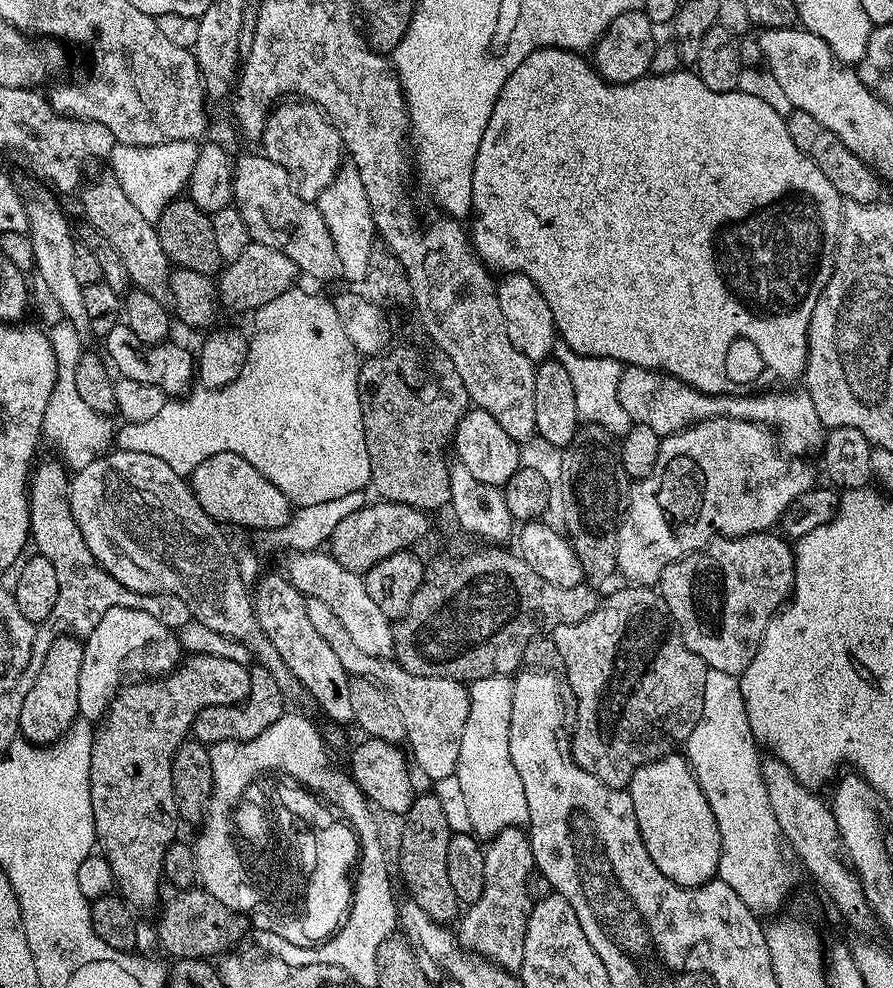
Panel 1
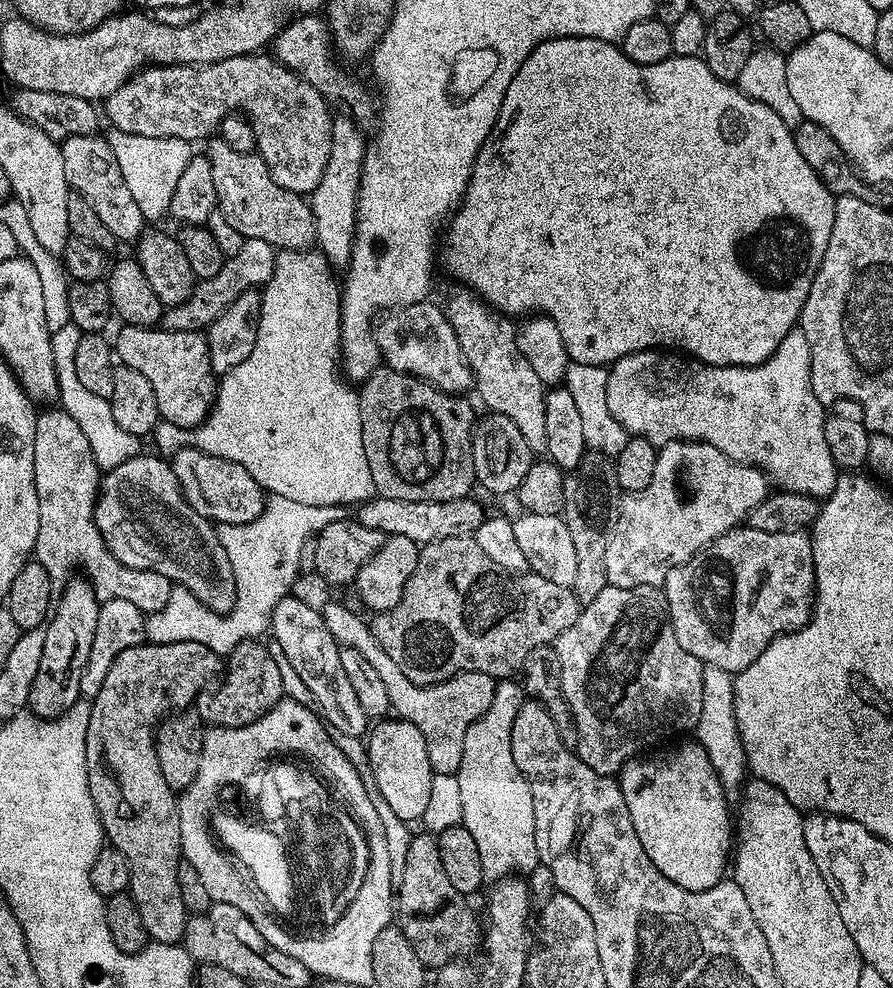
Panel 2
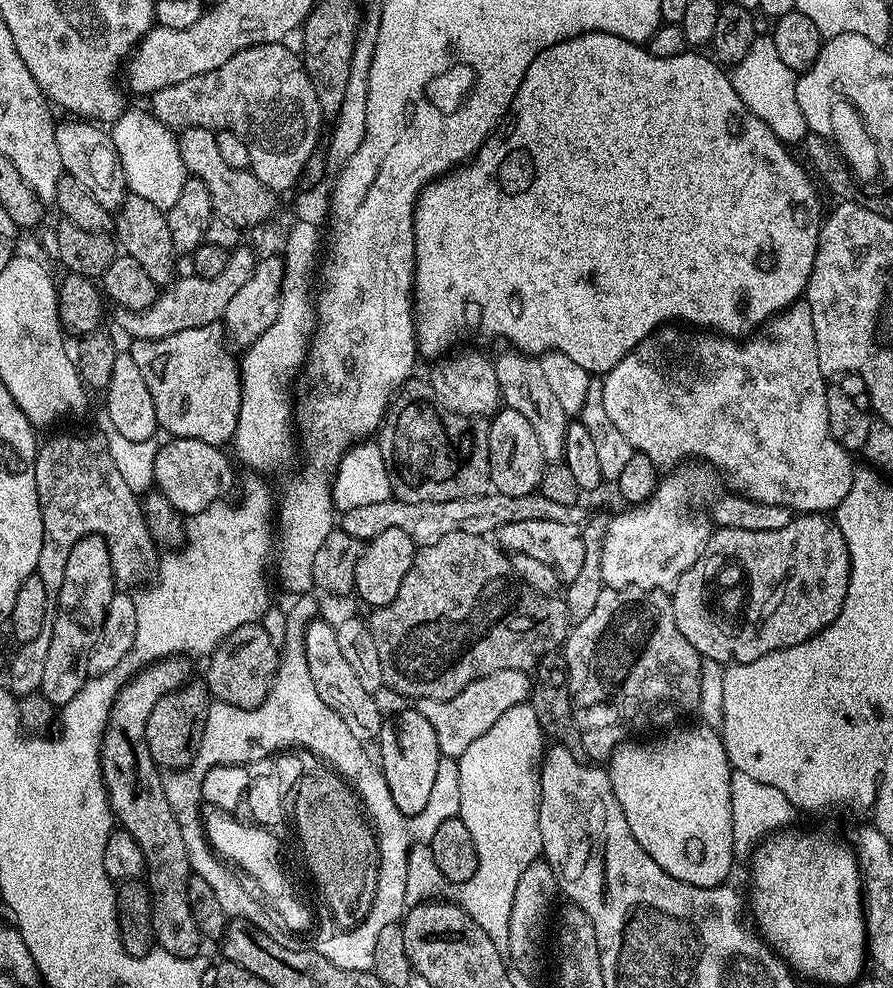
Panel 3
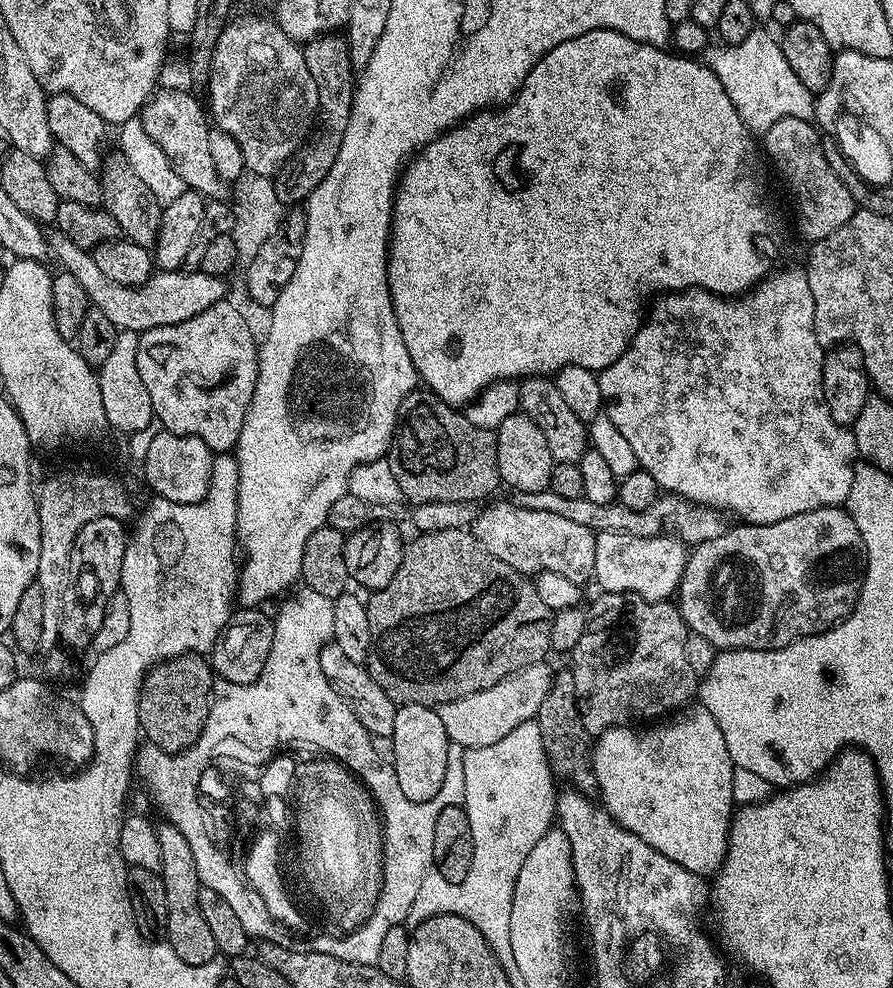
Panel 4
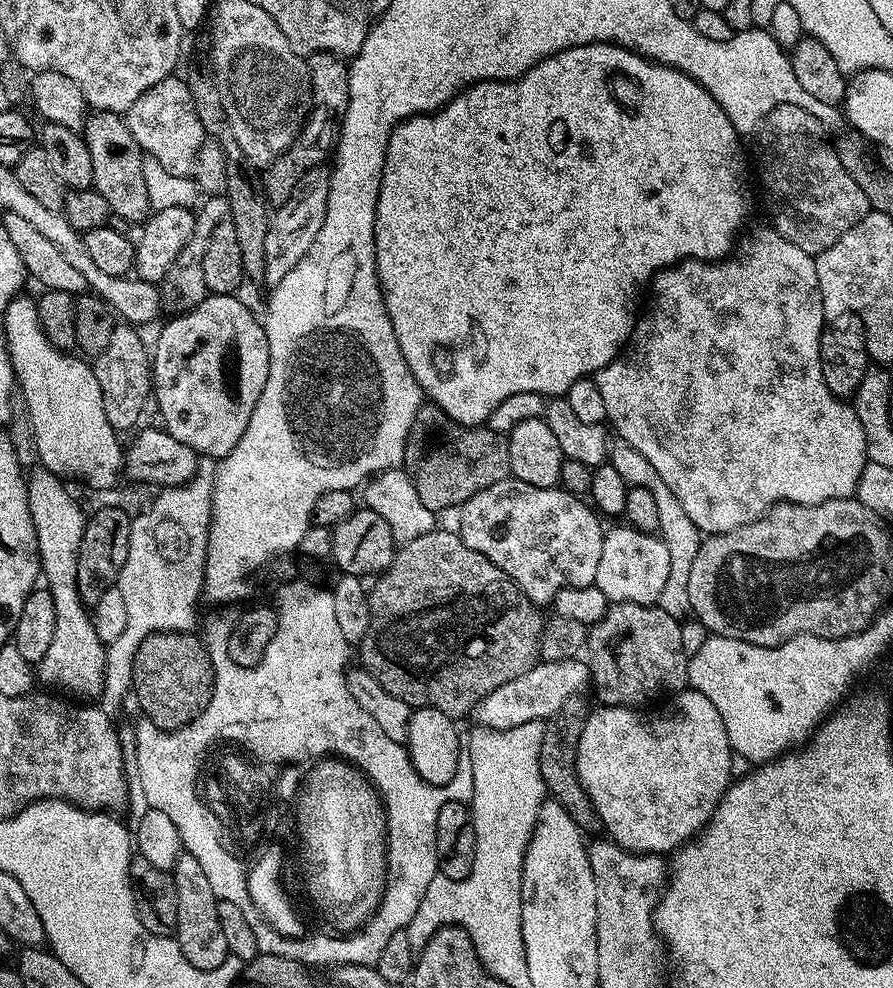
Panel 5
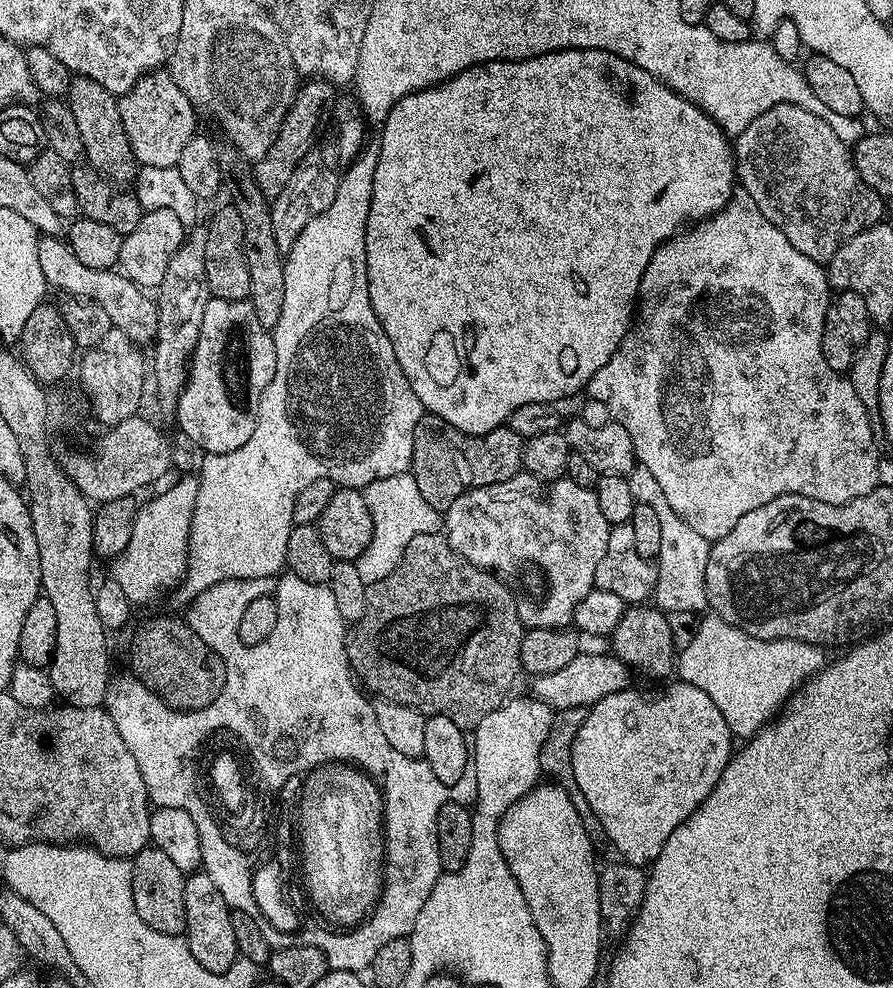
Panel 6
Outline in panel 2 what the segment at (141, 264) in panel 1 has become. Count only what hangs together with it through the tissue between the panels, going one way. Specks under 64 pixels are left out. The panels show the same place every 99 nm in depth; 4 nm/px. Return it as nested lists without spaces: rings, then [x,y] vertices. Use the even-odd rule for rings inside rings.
[[[103,135],[69,136],[60,144],[62,166],[66,169],[66,182],[75,195],[90,202],[94,214],[98,214],[106,230],[114,234],[118,242],[135,242],[144,235],[146,221],[142,210],[138,210],[138,202],[130,198],[130,190],[126,182],[122,182],[122,170],[118,170],[118,158],[114,158],[114,150],[110,150],[107,139]]]

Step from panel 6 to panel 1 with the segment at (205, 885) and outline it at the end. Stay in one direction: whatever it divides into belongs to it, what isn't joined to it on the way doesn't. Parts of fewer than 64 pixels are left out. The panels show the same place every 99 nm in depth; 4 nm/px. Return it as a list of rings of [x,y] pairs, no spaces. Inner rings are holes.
[[[192,654],[189,655],[179,667],[169,672],[166,676],[140,678],[135,682],[129,683],[127,687],[117,695],[116,699],[112,701],[112,704],[108,707],[107,716],[104,717],[99,727],[95,729],[92,737],[92,749],[90,750],[90,802],[94,810],[96,838],[99,851],[110,862],[110,870],[116,879],[115,887],[118,889],[119,895],[123,900],[127,902],[129,908],[133,910],[141,910],[140,908],[155,909],[160,903],[160,889],[162,887],[162,881],[164,880],[164,859],[166,858],[166,850],[170,845],[177,843],[178,836],[176,836],[176,827],[181,827],[182,824],[180,815],[176,809],[176,795],[174,794],[174,786],[172,785],[172,760],[176,756],[178,746],[183,740],[189,739],[194,718],[203,708],[206,706],[230,706],[231,704],[241,704],[249,694],[250,668],[248,664],[230,662],[230,658],[218,658],[210,654]]]

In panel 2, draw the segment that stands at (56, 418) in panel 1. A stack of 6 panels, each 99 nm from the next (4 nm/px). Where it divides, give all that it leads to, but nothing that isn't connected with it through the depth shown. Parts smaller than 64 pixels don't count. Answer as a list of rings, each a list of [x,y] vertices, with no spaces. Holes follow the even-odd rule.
[[[70,323],[62,330],[52,334],[52,353],[54,354],[54,370],[58,378],[58,404],[68,417],[80,424],[82,434],[86,434],[86,442],[90,442],[92,456],[101,469],[117,468],[130,458],[141,455],[141,437],[126,434],[118,422],[114,422],[112,405],[107,400],[98,398],[98,394],[90,394],[82,382],[78,382],[78,374],[74,371],[74,354],[78,351],[78,342],[82,333],[80,327]]]

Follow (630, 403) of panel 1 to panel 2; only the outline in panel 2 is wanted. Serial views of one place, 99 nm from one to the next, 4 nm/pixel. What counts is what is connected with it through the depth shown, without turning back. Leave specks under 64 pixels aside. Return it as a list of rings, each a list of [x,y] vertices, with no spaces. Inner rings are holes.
[[[798,330],[778,342],[778,350],[769,360],[749,368],[710,366],[672,350],[649,350],[624,356],[608,368],[606,406],[610,406],[610,414],[631,435],[646,438],[657,446],[675,440],[709,444],[740,464],[760,469],[777,489],[786,492],[827,498],[838,479],[830,446],[826,446],[826,408],[810,386],[810,342],[806,342],[806,334]]]

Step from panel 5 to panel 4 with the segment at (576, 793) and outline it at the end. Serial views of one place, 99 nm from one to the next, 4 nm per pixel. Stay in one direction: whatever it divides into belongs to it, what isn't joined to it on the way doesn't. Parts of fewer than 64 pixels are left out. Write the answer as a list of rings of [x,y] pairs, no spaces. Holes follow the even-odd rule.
[[[567,671],[555,673],[552,688],[542,702],[535,721],[542,734],[542,746],[553,777],[557,781],[565,780],[569,789],[581,792],[583,796],[595,797],[598,789],[590,763],[590,748],[587,743],[584,745],[586,733],[576,711],[576,691]]]

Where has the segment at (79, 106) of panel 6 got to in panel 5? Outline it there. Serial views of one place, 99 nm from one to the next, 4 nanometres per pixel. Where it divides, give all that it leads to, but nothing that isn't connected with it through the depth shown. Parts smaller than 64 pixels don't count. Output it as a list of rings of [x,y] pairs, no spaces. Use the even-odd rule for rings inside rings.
[[[93,111],[88,119],[84,121],[82,135],[86,146],[90,150],[90,162],[94,166],[94,178],[92,187],[110,205],[110,210],[118,214],[122,219],[129,222],[143,222],[150,215],[150,194],[146,194],[146,174],[142,174],[142,166],[145,156],[141,152],[138,142],[134,142],[134,134],[130,134],[130,126],[127,119],[118,112]]]

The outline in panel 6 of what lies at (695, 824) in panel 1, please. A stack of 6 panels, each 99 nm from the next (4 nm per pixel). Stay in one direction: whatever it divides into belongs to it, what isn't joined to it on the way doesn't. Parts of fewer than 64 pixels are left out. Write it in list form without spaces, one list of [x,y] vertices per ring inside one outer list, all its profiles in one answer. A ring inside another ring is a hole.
[[[675,683],[657,692],[625,690],[602,698],[588,708],[586,722],[582,722],[578,738],[574,738],[574,782],[578,782],[582,794],[586,794],[590,810],[598,814],[607,843],[616,847],[620,855],[617,857],[625,864],[651,865],[658,854],[662,854],[666,838],[670,838],[670,834],[706,802],[734,755],[734,737],[726,726],[726,718],[722,718],[722,710],[718,710],[698,686]]]

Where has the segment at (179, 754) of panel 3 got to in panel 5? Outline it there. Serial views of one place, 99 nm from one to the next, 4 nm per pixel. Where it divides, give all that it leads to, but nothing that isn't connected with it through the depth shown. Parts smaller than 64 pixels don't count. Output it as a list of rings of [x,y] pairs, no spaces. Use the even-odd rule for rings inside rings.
[[[155,632],[142,642],[142,646],[138,646],[138,654],[134,654],[131,691],[134,696],[136,692],[136,704],[144,711],[143,719],[154,722],[154,726],[164,732],[176,732],[194,722],[194,718],[206,710],[215,677],[212,659],[199,635],[192,632]]]

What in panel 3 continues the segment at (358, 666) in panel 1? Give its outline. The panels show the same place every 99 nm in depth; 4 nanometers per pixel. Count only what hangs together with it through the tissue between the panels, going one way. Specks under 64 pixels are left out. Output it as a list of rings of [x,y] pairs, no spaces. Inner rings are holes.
[[[498,670],[494,674],[486,674],[470,686],[466,686],[454,698],[445,700],[421,700],[418,711],[430,726],[434,726],[434,735],[438,738],[441,757],[458,758],[474,742],[474,738],[480,738],[510,710],[510,706],[523,704],[530,696],[530,676],[527,671]]]

